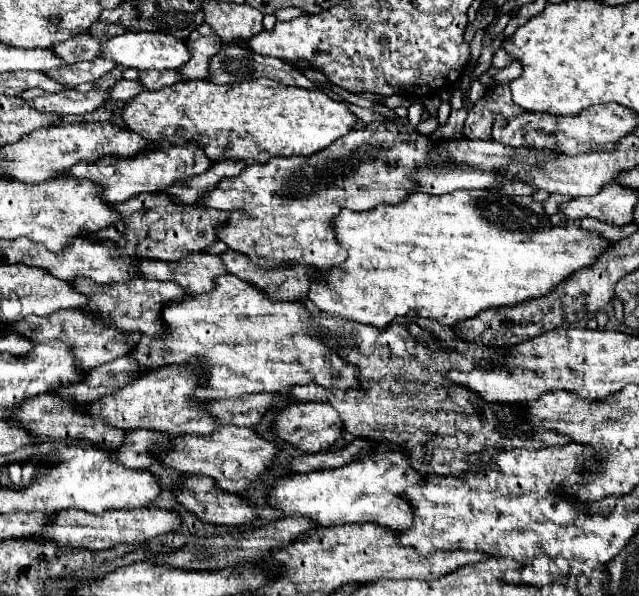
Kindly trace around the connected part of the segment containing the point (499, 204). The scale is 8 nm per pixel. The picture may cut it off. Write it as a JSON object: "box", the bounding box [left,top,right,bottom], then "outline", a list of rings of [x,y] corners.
{"box":[308,190,608,346],"outline":[[[458,190],[458,192],[450,192],[450,194],[442,194],[442,196],[432,196],[432,194],[422,194],[422,192],[414,192],[410,194],[406,200],[398,202],[398,204],[378,204],[376,208],[372,208],[370,212],[354,212],[354,210],[342,210],[338,218],[334,218],[334,234],[336,240],[342,248],[346,248],[348,258],[344,264],[322,270],[320,276],[312,276],[310,278],[310,288],[308,288],[308,300],[312,300],[322,312],[328,312],[332,316],[344,316],[350,318],[354,322],[360,324],[368,324],[368,326],[376,326],[376,328],[386,328],[392,324],[392,320],[396,318],[408,318],[412,320],[412,324],[408,326],[410,332],[434,346],[436,344],[436,336],[432,336],[430,332],[418,328],[414,324],[416,318],[430,318],[436,320],[444,326],[452,326],[458,322],[464,322],[468,318],[472,318],[474,314],[488,310],[488,308],[500,308],[500,306],[514,306],[520,304],[522,300],[532,300],[532,298],[540,298],[550,294],[564,278],[568,278],[570,274],[574,274],[576,270],[582,270],[586,266],[590,266],[600,254],[602,250],[606,250],[608,242],[592,232],[586,232],[582,228],[576,226],[552,226],[550,220],[544,216],[544,208],[540,202],[536,202],[532,196],[504,196],[498,190]]]}

